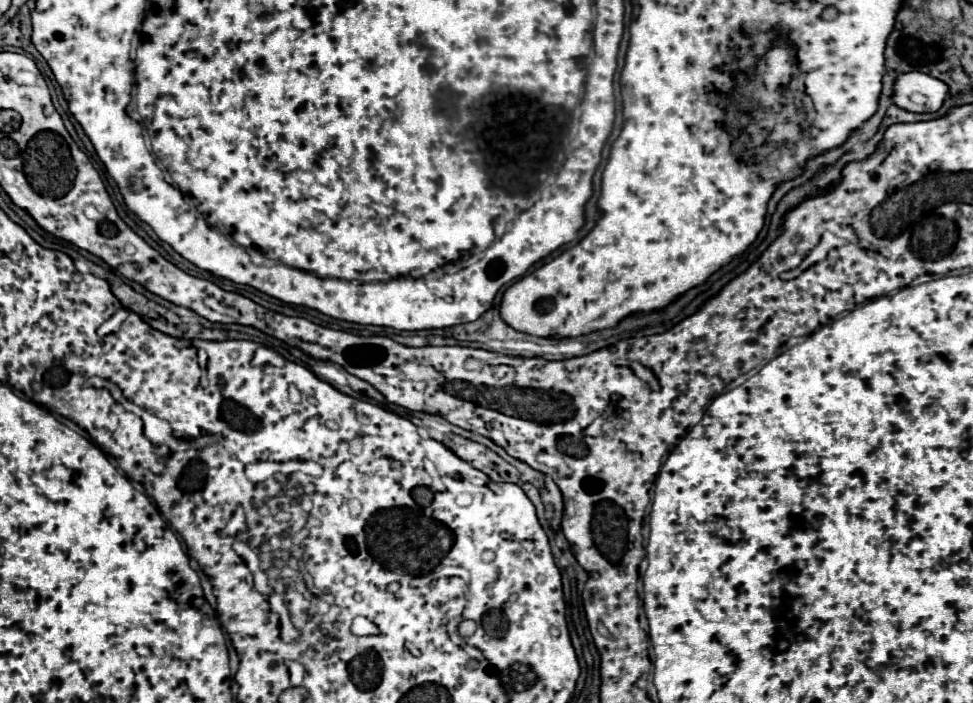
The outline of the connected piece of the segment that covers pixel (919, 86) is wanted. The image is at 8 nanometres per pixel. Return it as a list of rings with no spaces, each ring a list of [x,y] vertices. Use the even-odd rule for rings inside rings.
[[[907,72],[895,78],[891,102],[907,112],[937,112],[947,94],[947,86],[923,72]]]

